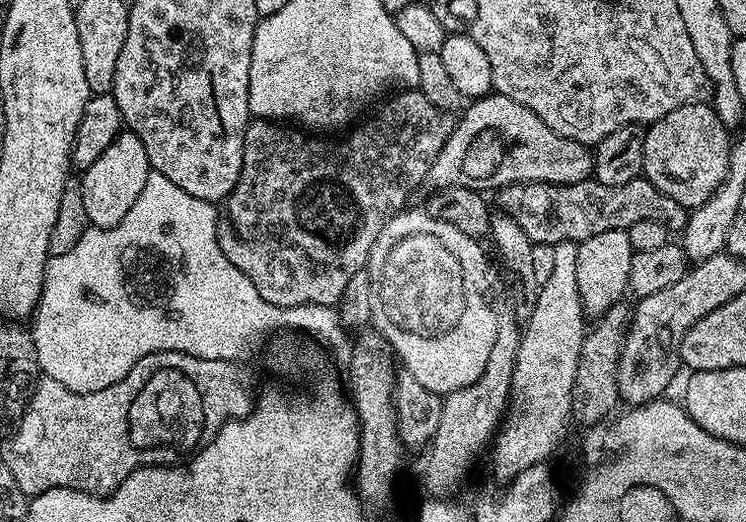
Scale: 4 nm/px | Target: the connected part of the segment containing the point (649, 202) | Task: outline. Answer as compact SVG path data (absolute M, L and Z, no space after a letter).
M594 178L573 184L508 184L495 196L500 207L497 209L503 215L514 218L533 244L579 244L586 238L594 238L594 234L606 234L606 230L626 230L634 226L634 222L658 222L666 226L669 233L680 234L684 231L689 213L682 202L674 202L670 194L662 194L658 186L643 178L622 182L622 186L602 186Z

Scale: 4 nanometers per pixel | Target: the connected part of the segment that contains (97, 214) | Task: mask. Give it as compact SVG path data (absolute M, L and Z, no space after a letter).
M121 131L110 146L94 162L94 166L83 169L79 177L82 190L82 202L86 205L86 218L94 228L113 228L130 214L130 206L138 202L138 194L142 194L142 186L146 186L146 178L151 174L152 167L146 158L146 146L133 134Z

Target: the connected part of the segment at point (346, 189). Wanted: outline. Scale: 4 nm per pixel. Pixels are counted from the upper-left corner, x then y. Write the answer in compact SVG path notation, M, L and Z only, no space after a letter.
M400 90L393 96L396 96L393 100L385 99L383 101L385 104L380 116L366 121L357 132L350 133L348 140L342 141L336 149L328 148L328 144L324 140L307 140L302 133L291 132L288 129L291 127L270 120L253 119L244 131L242 170L231 196L226 201L228 220L232 223L236 236L221 235L220 249L222 254L226 254L226 258L230 258L230 262L234 262L234 266L238 266L238 270L242 270L242 274L246 274L246 278L250 278L250 282L254 282L254 290L258 290L258 294L262 294L262 298L266 298L266 302L282 309L294 308L303 304L339 305L340 299L343 298L343 290L349 285L350 278L358 270L366 268L372 248L376 245L376 239L380 237L382 229L401 211L399 208L407 202L412 187L415 184L417 187L430 170L438 150L442 150L446 138L452 133L453 117L447 112L438 110L438 106L426 102L426 98L419 90Z

